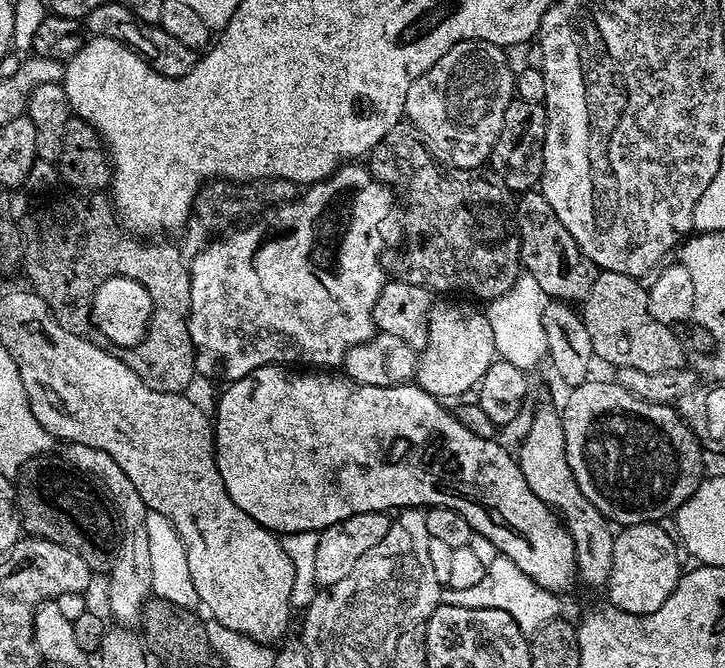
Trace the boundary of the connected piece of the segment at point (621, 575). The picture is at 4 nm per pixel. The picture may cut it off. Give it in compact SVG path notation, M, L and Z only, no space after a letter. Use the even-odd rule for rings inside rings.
M656 522L630 524L615 533L614 566L610 566L610 578L606 585L607 603L611 607L626 614L649 616L662 606L662 602L666 602L666 598L670 598L682 575L681 553L673 533L660 527L664 526Z

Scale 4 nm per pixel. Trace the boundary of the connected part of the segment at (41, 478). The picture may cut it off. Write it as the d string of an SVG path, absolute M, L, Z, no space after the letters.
M37 458L24 465L16 484L16 507L20 509L20 522L23 531L37 540L49 540L58 546L66 546L83 558L93 573L111 572L113 557L116 556L116 524L108 516L108 500L104 500L107 491L94 487L96 480L85 472L80 472L63 458L48 460Z

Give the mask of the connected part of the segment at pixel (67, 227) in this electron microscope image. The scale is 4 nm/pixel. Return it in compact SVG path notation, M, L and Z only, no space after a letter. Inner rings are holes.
M76 192L68 194L65 200L56 200L53 204L48 204L45 208L36 208L28 217L23 217L22 231L24 234L24 262L22 272L28 275L31 291L36 292L42 298L42 302L48 304L48 309L51 310L53 318L64 327L70 330L70 334L78 334L79 336L87 336L94 343L103 345L105 338L99 330L93 327L92 323L92 299L95 296L95 291L98 290L101 283L111 276L125 276L126 278L136 279L149 291L150 298L153 300L153 312L150 330L145 334L144 340L138 342L132 348L115 349L115 356L119 358L126 366L130 366L130 370L134 370L134 374L138 374L138 378L142 378L142 382L146 382L146 386L150 386L159 392L179 392L181 394L189 391L188 387L192 384L192 379L197 379L196 371L196 351L194 350L194 342L190 338L190 330L188 329L188 311L190 310L190 278L192 277L189 265L186 263L186 256L179 252L172 244L167 244L167 239L164 238L141 238L122 227L121 221L118 219L118 213L109 197L104 192Z

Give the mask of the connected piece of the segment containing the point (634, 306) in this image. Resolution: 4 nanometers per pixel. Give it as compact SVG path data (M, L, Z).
M597 271L594 286L590 286L590 294L582 301L582 308L582 317L597 361L616 364L617 369L633 368L647 372L685 367L684 347L669 325L658 322L658 318L650 314L648 289L637 277Z

